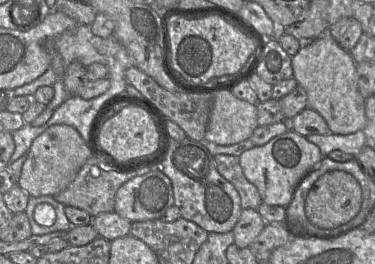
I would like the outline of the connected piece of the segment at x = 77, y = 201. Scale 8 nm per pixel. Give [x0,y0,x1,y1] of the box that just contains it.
[53,156,150,216]

